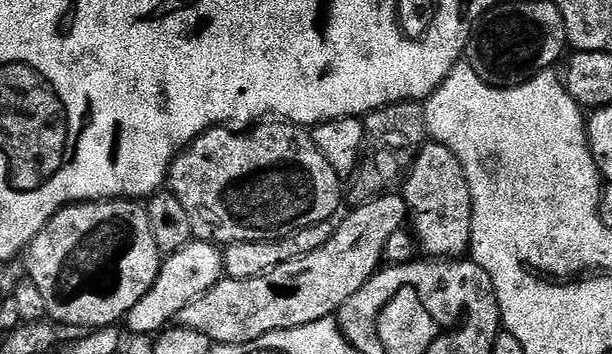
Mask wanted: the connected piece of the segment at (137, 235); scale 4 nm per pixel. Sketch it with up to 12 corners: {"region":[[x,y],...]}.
{"region":[[71,203],[24,255],[47,316],[121,324],[163,258],[145,206]]}

